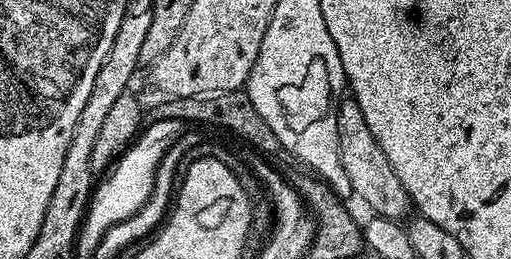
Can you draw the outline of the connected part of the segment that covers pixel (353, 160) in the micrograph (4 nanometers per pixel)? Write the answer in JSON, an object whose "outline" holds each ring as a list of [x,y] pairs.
{"outline":[[[345,98],[338,104],[337,125],[339,162],[343,162],[347,178],[351,178],[353,196],[361,199],[370,208],[370,213],[398,222],[404,221],[410,215],[408,212],[411,212],[409,195],[407,190],[403,190],[403,182],[399,182],[395,170],[387,162],[387,154],[379,150],[379,142],[375,142],[375,134],[371,134],[371,129],[367,127],[367,122],[363,119],[363,110],[359,110],[356,100]]]}

